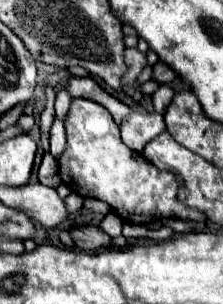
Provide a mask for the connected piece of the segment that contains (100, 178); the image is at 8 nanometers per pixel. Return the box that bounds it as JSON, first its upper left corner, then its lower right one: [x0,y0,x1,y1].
[58,98,206,224]

